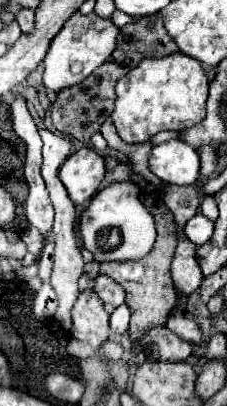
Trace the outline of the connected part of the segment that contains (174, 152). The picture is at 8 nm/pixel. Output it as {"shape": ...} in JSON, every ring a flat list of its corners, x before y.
{"shape":[[169,140,153,146,149,168,163,182,189,186,199,178,199,152,181,140]]}

